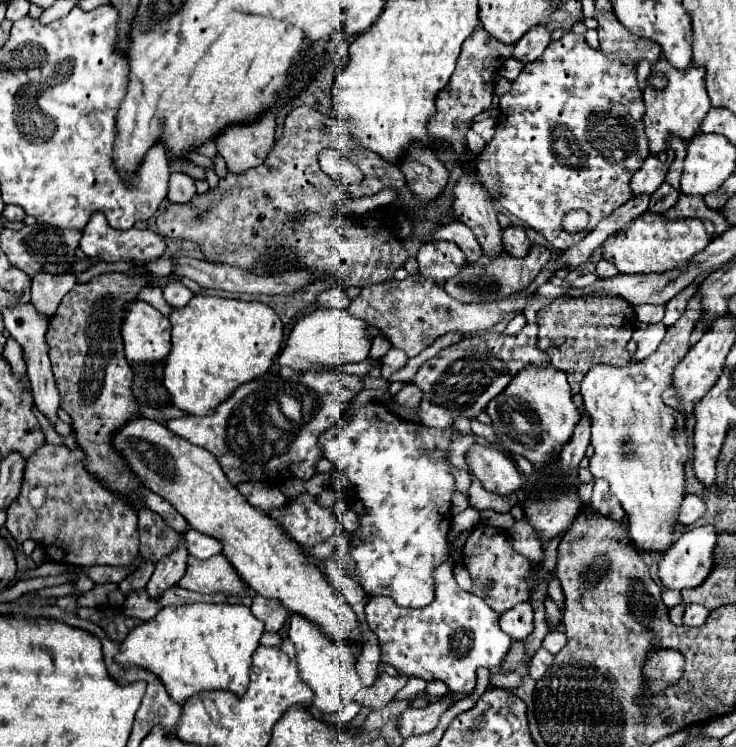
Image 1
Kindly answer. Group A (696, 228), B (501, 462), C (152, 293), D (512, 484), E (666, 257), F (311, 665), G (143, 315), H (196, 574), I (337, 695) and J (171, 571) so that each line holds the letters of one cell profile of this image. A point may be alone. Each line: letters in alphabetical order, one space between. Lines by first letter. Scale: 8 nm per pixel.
A E
B D
C
F I
G
H
J

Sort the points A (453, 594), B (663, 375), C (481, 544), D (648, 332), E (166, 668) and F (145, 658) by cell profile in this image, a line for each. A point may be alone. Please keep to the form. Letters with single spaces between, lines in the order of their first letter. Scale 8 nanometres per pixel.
A
B
C
D
E F

